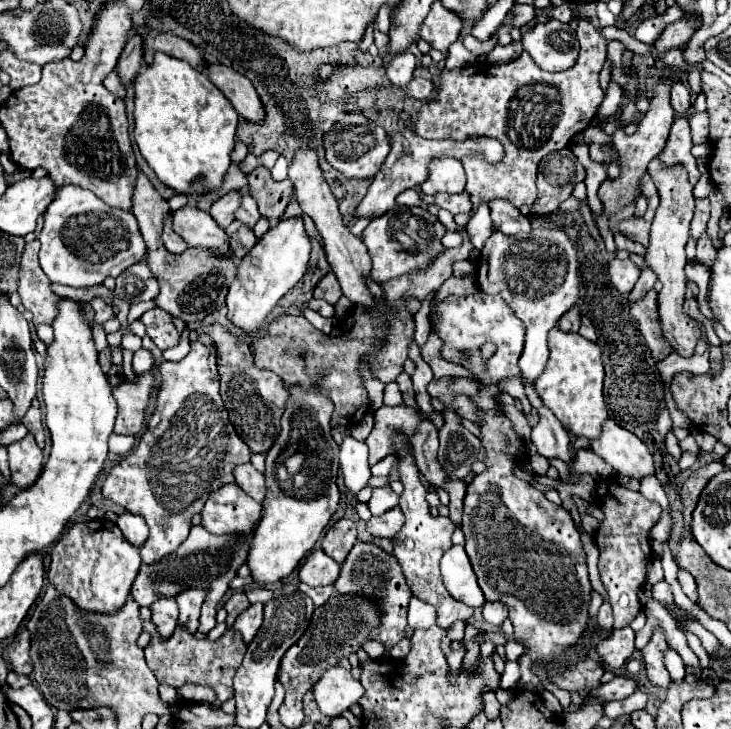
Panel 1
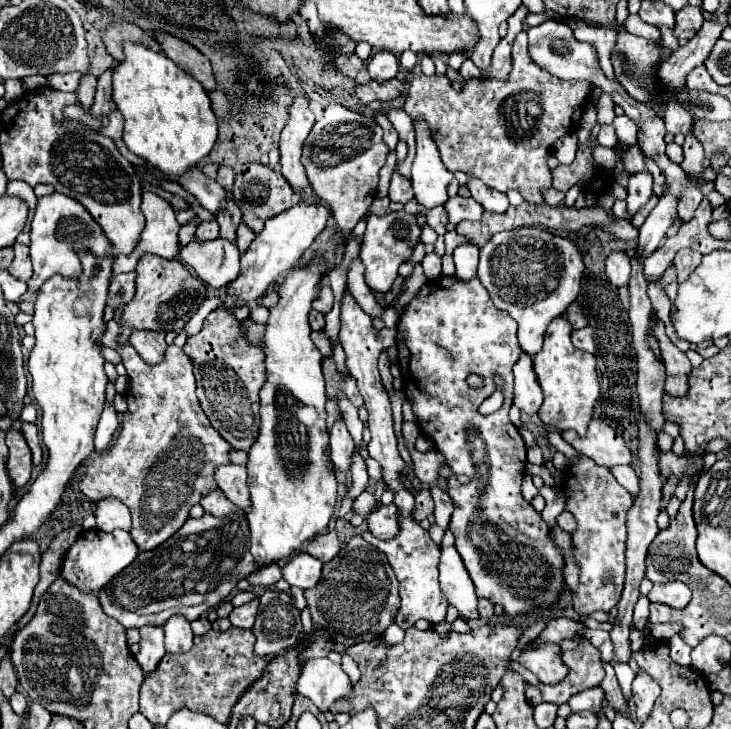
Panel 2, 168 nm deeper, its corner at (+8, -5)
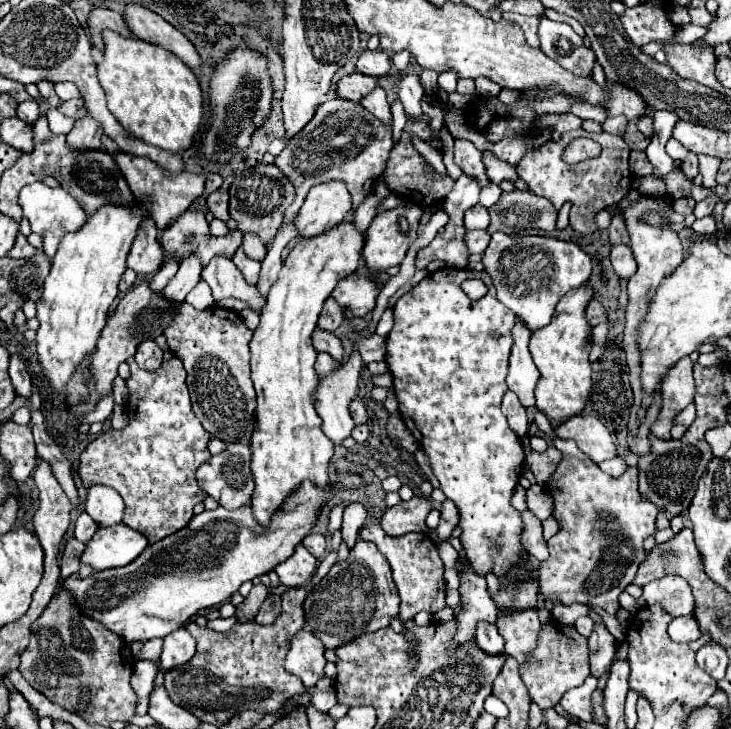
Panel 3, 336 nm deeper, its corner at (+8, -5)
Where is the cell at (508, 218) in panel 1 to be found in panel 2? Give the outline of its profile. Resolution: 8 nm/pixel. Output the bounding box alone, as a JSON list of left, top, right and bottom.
[468,178,510,214]

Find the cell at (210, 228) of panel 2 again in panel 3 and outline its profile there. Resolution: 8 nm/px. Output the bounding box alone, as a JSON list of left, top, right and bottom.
[162,256,202,304]

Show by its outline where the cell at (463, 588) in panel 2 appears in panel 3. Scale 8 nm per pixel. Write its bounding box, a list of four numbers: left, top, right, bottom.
[476,622,504,656]

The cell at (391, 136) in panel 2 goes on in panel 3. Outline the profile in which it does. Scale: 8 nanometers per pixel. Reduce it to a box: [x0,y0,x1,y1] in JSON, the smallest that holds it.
[362,86,392,124]

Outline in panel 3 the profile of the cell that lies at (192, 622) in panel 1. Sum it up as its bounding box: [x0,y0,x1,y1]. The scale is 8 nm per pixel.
[160,628,196,670]

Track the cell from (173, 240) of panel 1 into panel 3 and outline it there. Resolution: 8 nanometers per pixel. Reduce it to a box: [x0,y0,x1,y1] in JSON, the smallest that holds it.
[112,150,206,230]

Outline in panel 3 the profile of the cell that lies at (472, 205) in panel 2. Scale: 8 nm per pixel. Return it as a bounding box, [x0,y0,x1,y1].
[464,204,490,230]

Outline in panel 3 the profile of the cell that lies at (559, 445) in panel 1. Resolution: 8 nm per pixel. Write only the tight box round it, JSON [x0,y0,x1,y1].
[506,318,540,408]

